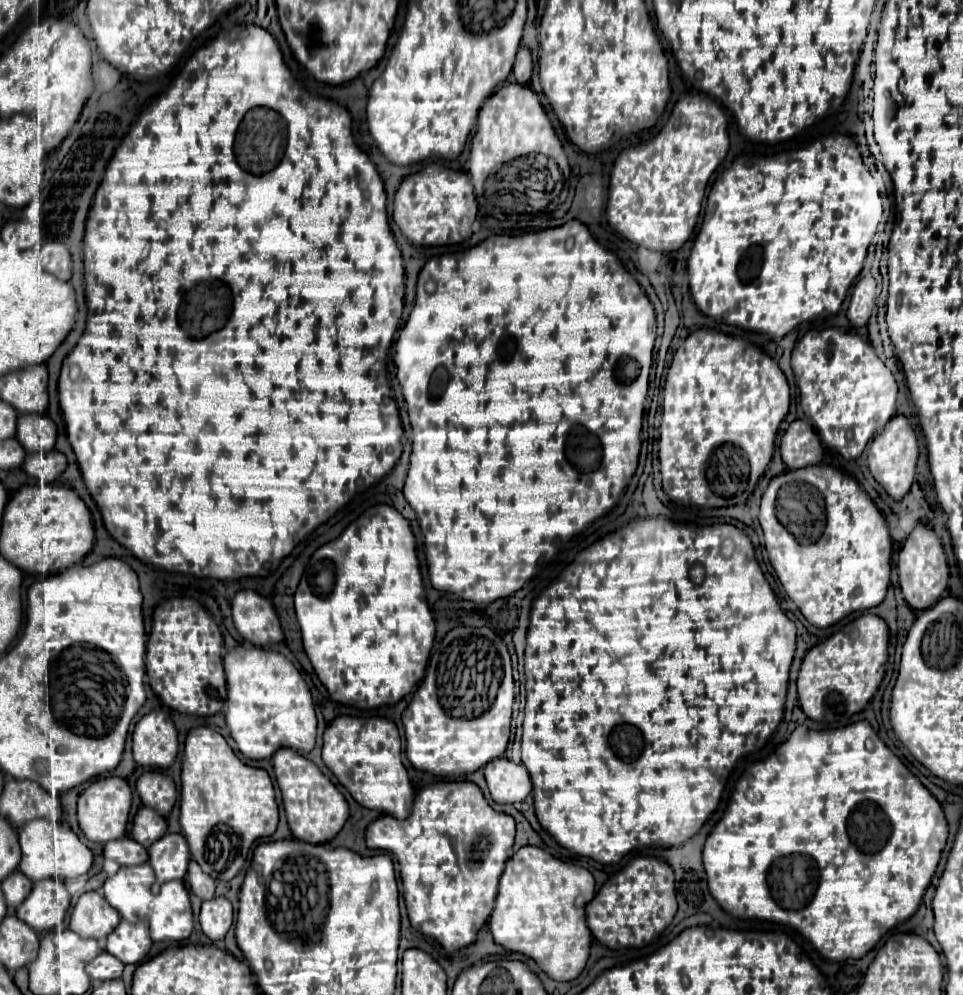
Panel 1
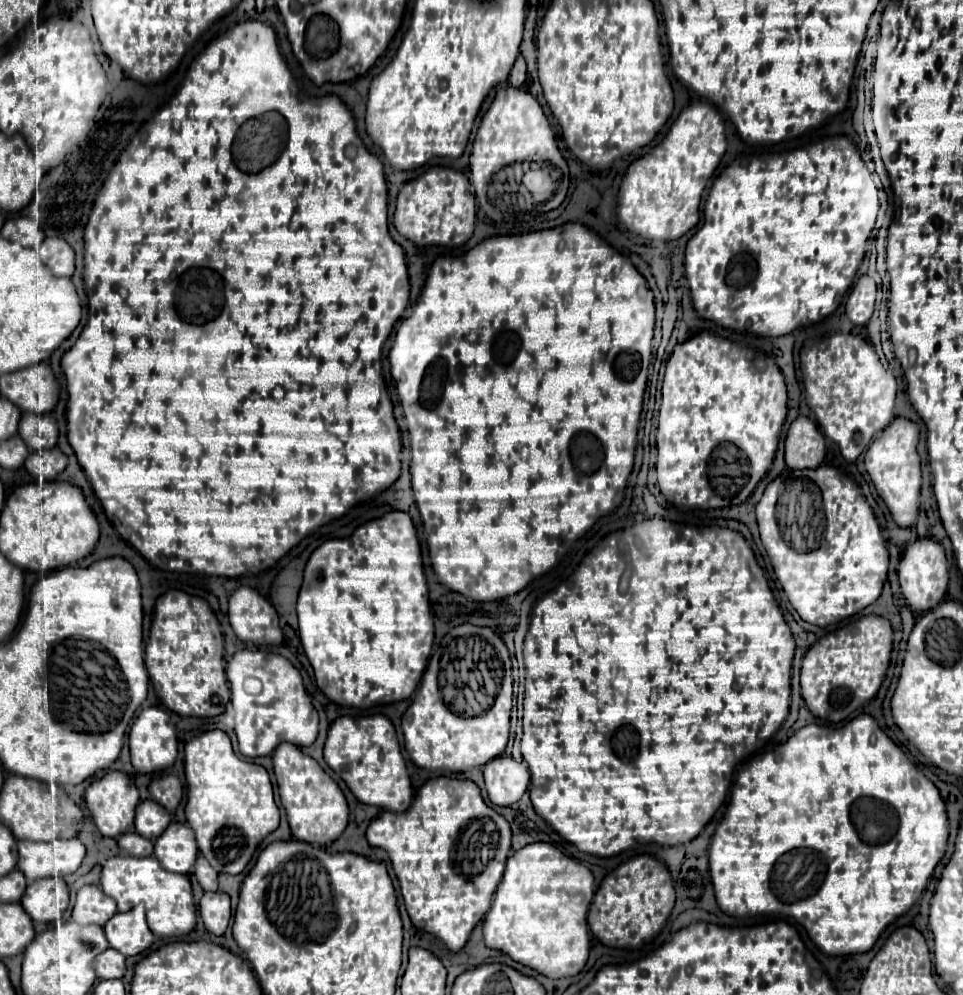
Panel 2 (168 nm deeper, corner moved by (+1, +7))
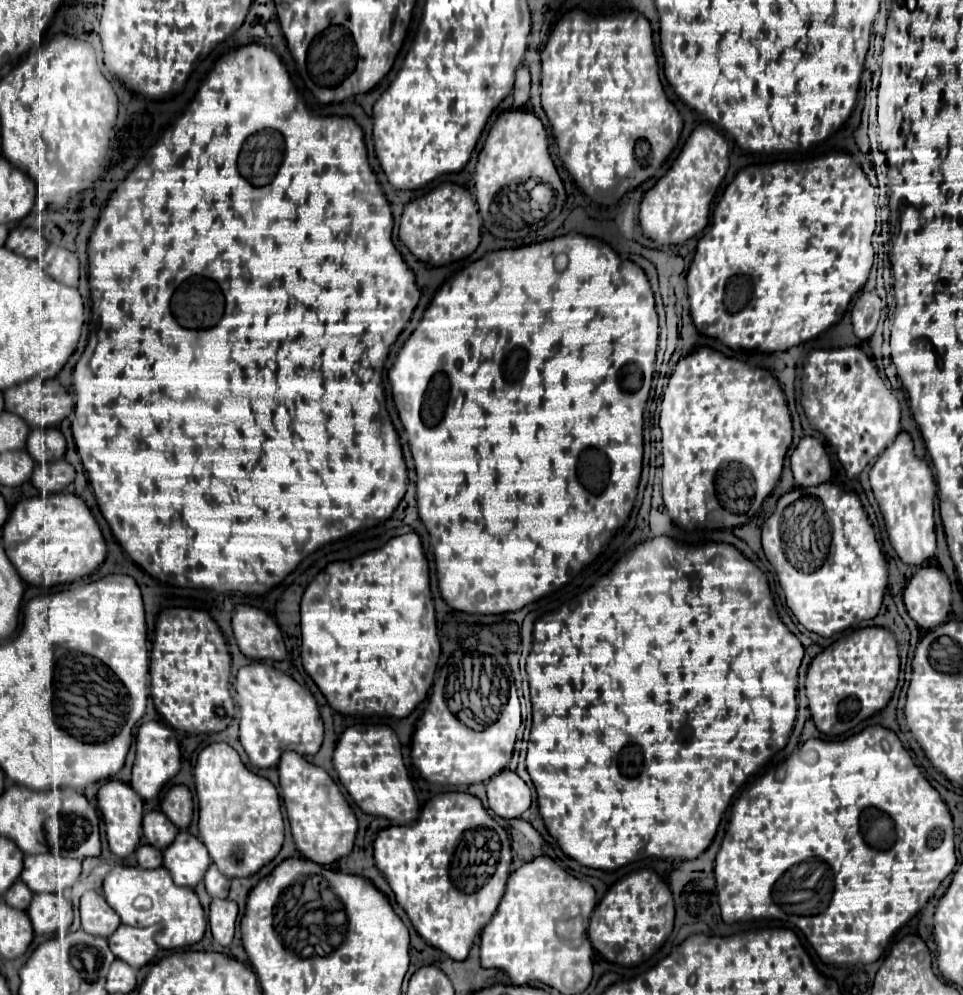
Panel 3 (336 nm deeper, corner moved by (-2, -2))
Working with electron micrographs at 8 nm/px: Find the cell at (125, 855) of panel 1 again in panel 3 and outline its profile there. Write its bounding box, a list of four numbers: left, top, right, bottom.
[136,846,162,868]

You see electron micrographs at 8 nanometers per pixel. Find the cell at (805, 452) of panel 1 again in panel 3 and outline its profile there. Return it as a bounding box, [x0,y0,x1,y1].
[790,436,832,488]

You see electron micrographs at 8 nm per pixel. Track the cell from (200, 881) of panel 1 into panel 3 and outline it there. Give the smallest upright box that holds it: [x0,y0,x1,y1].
[204,864,230,898]

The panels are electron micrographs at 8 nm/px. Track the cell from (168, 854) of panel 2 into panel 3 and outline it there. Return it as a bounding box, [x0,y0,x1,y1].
[164,830,210,888]

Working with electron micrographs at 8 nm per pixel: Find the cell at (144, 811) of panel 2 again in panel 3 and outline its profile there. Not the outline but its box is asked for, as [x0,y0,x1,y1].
[142,810,178,850]

